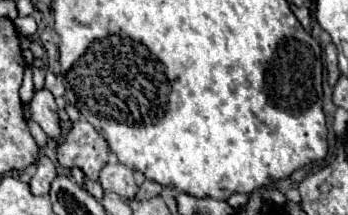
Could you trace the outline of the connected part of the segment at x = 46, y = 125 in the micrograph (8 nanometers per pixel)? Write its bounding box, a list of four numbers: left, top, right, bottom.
[31,89,61,141]

